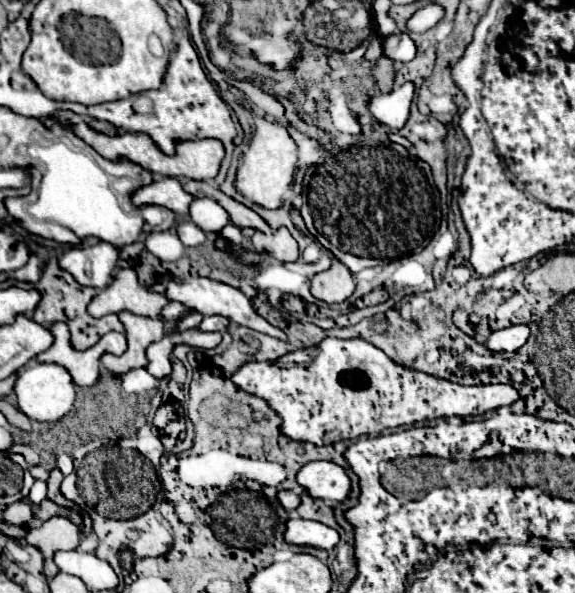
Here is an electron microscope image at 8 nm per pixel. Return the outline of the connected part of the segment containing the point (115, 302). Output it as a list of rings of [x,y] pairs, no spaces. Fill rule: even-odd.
[[[121,269],[109,289],[103,289],[87,307],[91,317],[103,317],[109,313],[131,311],[135,315],[159,317],[161,309],[167,305],[167,297],[151,293],[139,285],[137,273],[133,269]]]

